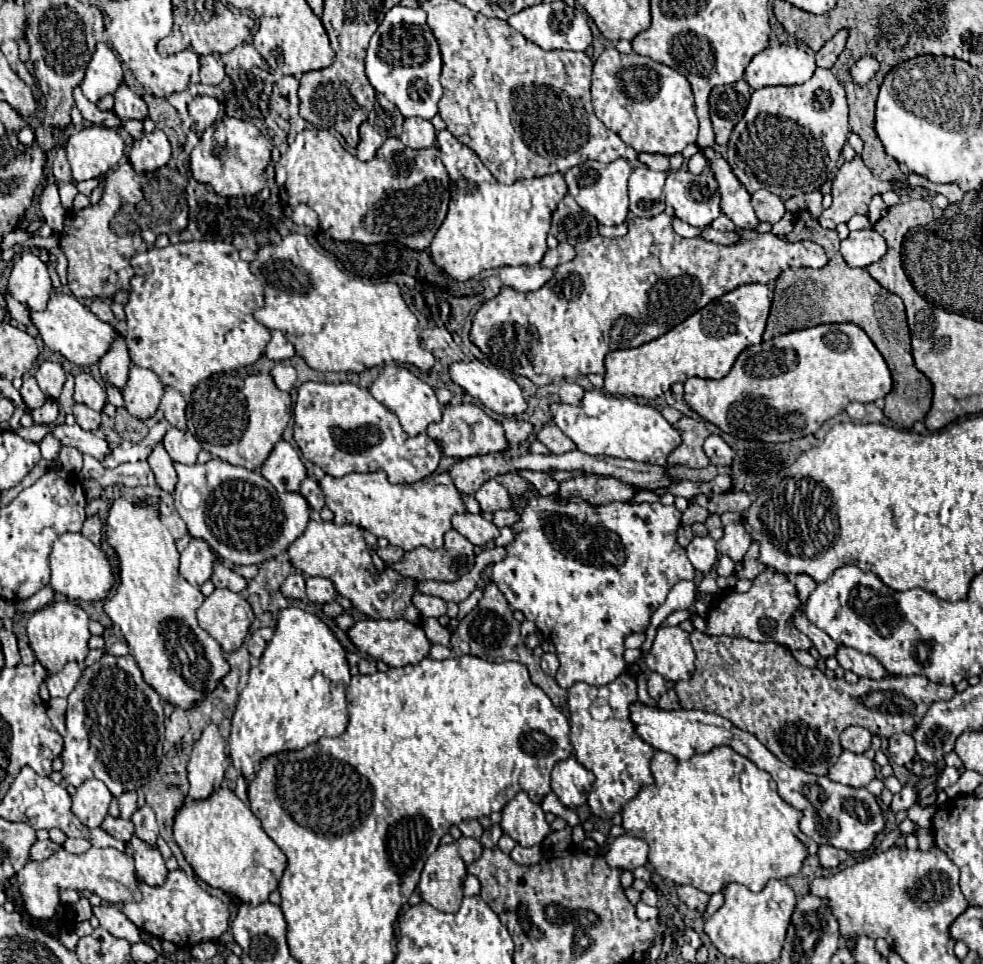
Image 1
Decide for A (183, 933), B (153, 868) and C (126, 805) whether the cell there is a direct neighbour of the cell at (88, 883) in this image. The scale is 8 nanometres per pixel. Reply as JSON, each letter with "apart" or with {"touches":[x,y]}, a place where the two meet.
{"A":{"touches":[135,901]},"B":{"touches":[135,868]},"C":"apart"}

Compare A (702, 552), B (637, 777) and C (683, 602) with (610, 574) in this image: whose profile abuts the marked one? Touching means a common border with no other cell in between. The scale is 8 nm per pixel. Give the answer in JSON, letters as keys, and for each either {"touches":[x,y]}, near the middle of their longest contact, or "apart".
{"A":{"touches":[690,561]},"B":{"touches":[596,685]},"C":{"touches":[666,598]}}

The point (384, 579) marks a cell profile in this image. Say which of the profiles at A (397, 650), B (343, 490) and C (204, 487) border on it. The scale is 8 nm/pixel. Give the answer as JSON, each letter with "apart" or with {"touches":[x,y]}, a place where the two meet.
{"A":{"touches":[394,619]},"B":{"touches":[348,523]},"C":{"touches":[299,535]}}

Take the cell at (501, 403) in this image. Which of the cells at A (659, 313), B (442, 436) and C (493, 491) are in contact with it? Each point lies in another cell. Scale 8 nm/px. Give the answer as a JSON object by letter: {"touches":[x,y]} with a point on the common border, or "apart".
{"A":{"touches":[499,368]},"B":{"touches":[477,402]},"C":"apart"}

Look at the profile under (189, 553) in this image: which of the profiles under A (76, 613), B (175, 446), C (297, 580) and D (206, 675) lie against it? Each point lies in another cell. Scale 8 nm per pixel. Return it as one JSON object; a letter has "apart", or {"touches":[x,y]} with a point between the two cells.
{"A":"apart","B":"apart","C":"apart","D":{"touches":[184,577]}}

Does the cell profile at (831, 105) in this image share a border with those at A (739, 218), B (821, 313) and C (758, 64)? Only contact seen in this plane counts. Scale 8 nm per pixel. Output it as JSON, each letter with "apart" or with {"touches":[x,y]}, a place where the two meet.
{"A":{"touches":[736,176]},"B":{"touches":[801,193]},"C":{"touches":[787,85]}}

